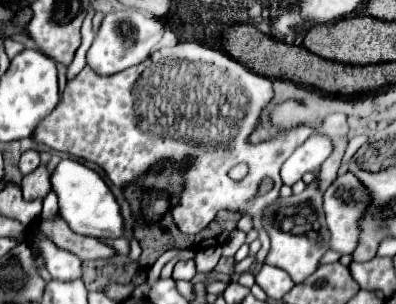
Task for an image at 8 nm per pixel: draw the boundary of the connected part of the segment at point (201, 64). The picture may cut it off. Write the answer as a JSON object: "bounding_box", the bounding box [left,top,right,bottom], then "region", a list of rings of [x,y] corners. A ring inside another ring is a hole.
{"bounding_box":[34,42,312,264],"region":[[[180,42],[174,48],[154,52],[148,60],[120,74],[100,76],[86,66],[66,84],[64,98],[36,126],[34,138],[52,150],[98,164],[116,186],[136,180],[158,160],[180,164],[190,158],[184,172],[186,188],[180,204],[174,208],[180,232],[202,232],[222,208],[250,214],[262,242],[256,262],[264,264],[270,250],[268,232],[262,226],[264,208],[280,198],[280,166],[312,134],[312,128],[298,126],[268,142],[248,144],[248,136],[270,98],[272,80],[248,70],[220,50],[196,42]],[[172,90],[184,90],[182,108],[176,108],[180,104],[172,102],[176,100]],[[240,162],[248,164],[248,174],[242,180],[232,180],[228,172]],[[266,176],[272,178],[274,186],[264,196],[256,196],[258,184]]]}

